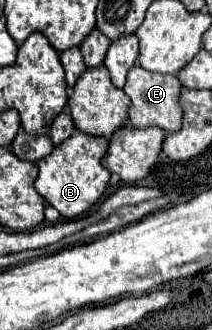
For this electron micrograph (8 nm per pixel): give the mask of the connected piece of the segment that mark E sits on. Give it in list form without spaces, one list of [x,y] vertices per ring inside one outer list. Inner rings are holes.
[[[138,64],[130,68],[128,72],[128,80],[124,86],[126,96],[132,100],[130,108],[128,108],[128,120],[134,128],[150,128],[150,126],[158,126],[166,132],[178,132],[182,128],[182,106],[180,106],[180,90],[182,84],[176,76],[168,76],[168,74],[152,74],[144,68],[140,68]]]

